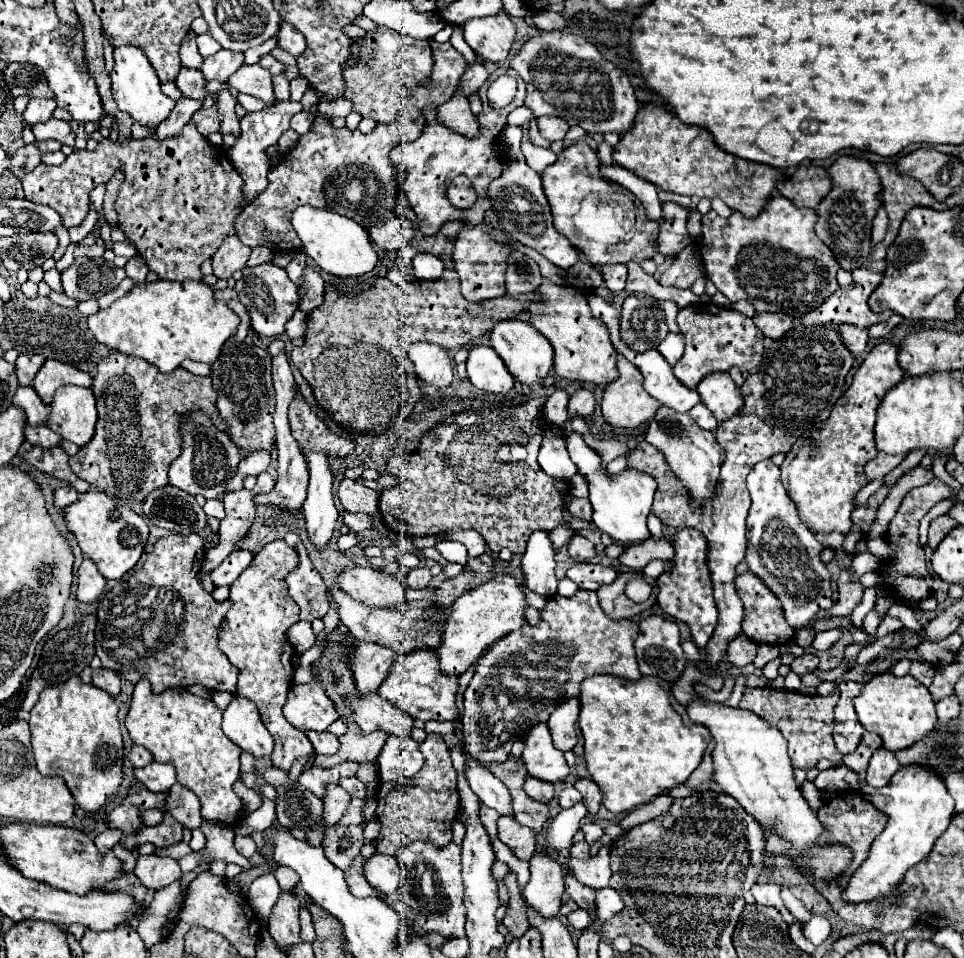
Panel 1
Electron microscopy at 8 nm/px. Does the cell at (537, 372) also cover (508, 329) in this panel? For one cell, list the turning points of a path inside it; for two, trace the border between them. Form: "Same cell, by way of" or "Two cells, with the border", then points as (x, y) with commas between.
Same cell, by way of (524, 351)

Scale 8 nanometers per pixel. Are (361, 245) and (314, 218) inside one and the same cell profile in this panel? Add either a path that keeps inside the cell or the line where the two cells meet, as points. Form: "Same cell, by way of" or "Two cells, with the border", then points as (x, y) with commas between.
Same cell, by way of (338, 235)

